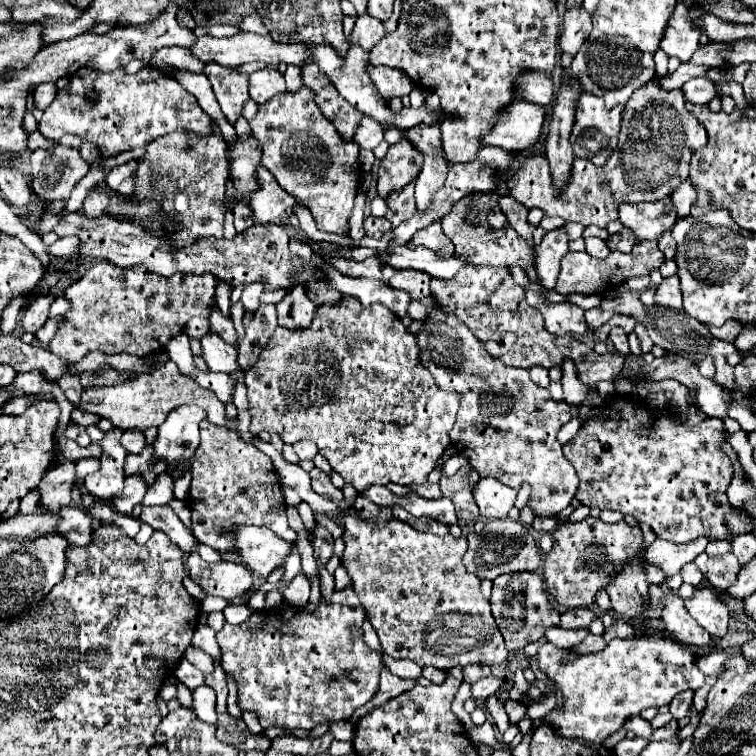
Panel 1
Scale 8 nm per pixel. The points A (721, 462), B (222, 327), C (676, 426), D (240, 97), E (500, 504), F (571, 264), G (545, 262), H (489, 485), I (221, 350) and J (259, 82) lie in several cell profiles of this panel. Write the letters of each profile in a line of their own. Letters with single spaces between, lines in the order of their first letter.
A C
B
D
E H
F
G
I
J

